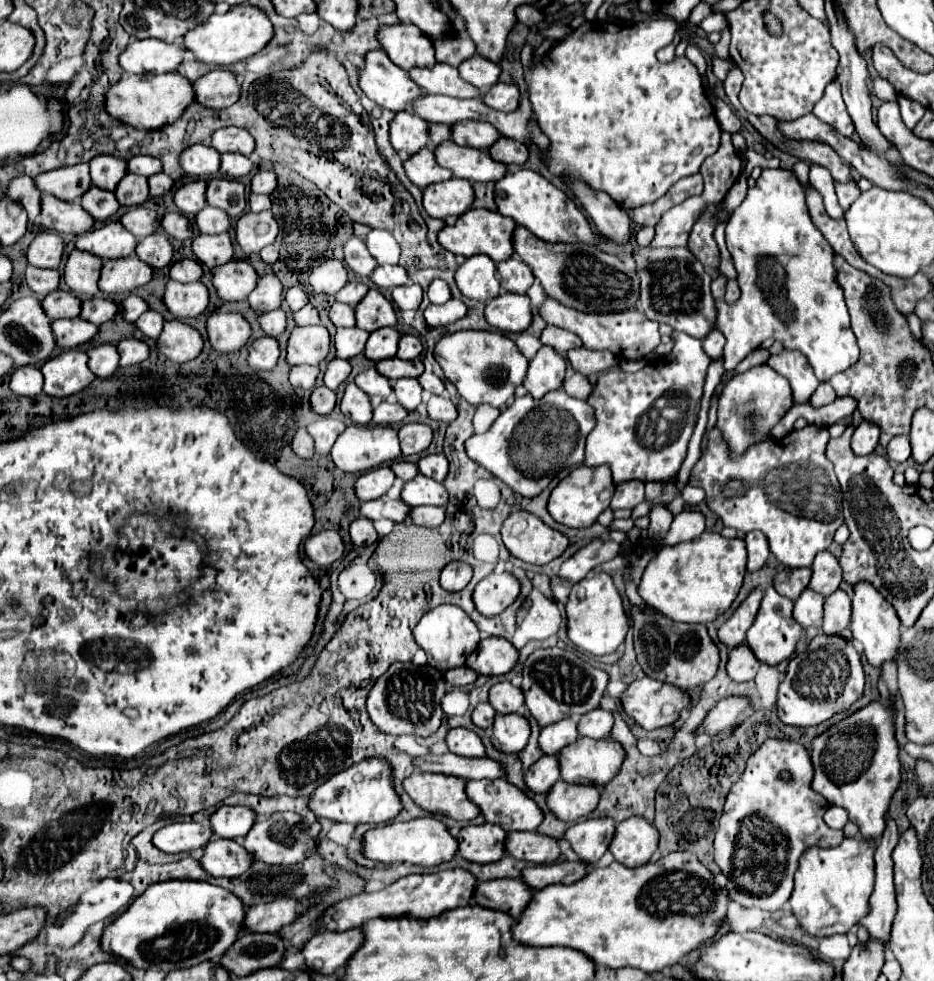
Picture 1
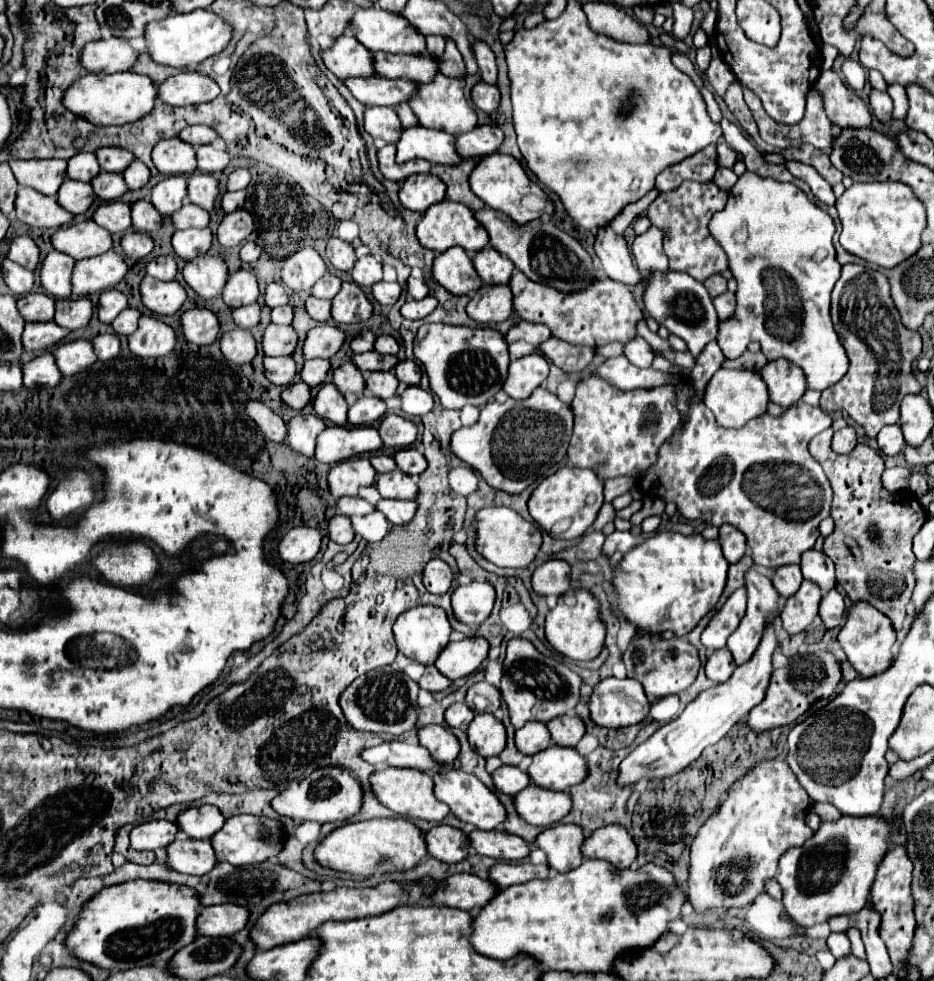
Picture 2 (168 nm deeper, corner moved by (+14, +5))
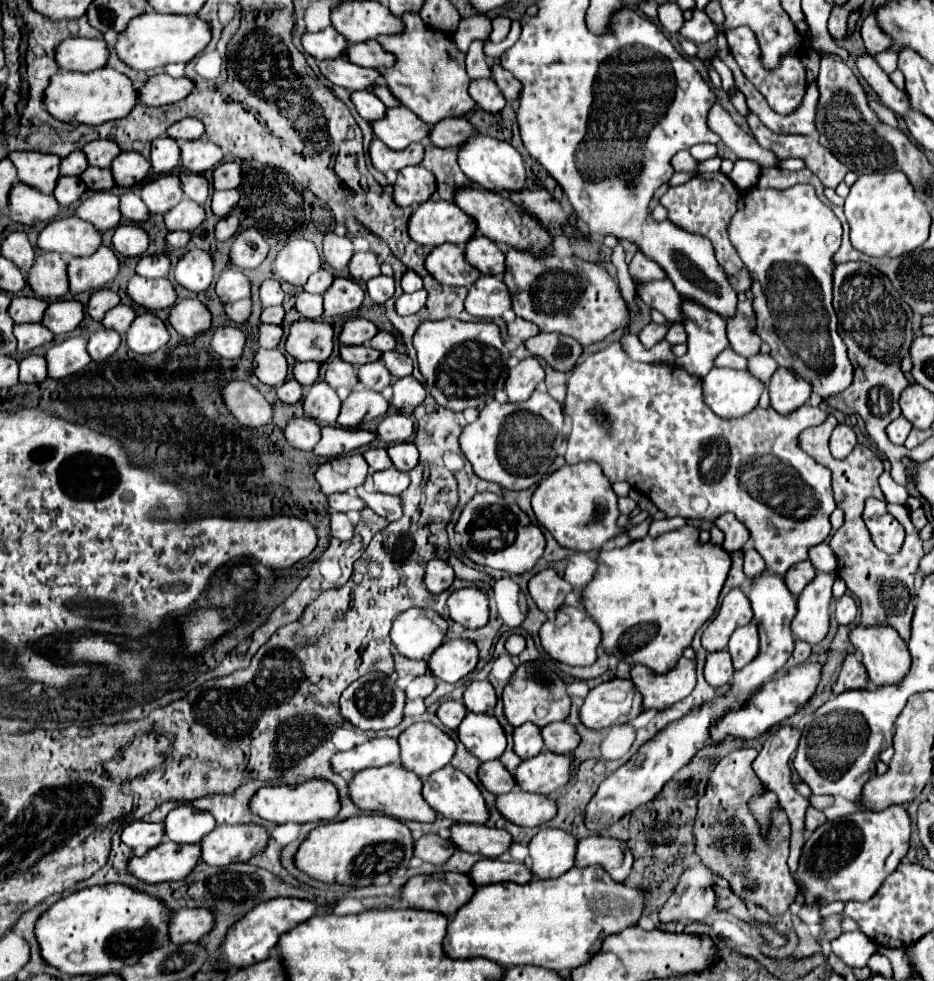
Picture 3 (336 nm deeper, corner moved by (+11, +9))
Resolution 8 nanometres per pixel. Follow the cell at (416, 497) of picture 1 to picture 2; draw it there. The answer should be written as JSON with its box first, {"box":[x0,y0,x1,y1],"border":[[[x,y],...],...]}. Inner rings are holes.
{"box":[377,470,417,500],"border":[[[393,470],[389,474],[381,474],[377,478],[377,490],[381,498],[399,498],[413,500],[417,496],[417,480],[401,470]]]}

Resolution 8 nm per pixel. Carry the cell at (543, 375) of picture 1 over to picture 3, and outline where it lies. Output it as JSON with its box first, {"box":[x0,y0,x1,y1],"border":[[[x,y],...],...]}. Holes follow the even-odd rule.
{"box":[506,356,546,402],"border":[[[528,356],[520,360],[506,378],[506,392],[510,402],[524,402],[532,396],[534,388],[544,380],[546,372],[536,356]]]}

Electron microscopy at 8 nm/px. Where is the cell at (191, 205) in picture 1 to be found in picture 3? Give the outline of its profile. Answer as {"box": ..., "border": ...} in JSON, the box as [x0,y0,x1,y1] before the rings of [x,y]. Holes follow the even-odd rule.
{"box":[140,174,184,214],"border":[[[166,174],[146,182],[140,188],[140,196],[152,214],[166,214],[184,198],[184,190],[176,174]]]}

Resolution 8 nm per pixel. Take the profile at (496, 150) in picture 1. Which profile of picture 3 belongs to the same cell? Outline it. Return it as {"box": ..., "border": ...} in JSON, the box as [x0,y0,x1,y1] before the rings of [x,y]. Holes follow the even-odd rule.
{"box":[430,118,480,148],"border":[[[450,118],[450,120],[442,120],[432,128],[430,140],[438,148],[460,148],[462,140],[468,140],[468,136],[476,136],[476,134],[480,134],[478,128],[472,126],[468,120]]]}

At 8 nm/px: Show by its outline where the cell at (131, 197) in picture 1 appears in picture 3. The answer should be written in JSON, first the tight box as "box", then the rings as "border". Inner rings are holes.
{"box":[80,166,116,192],"border":[[[90,166],[80,178],[88,184],[88,190],[92,190],[92,192],[106,192],[106,190],[112,190],[116,186],[114,176],[108,168]]]}

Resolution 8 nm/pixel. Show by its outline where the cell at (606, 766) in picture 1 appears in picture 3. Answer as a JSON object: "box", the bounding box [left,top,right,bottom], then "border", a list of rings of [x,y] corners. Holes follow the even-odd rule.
{"box":[514,752,572,794],"border":[[[540,752],[534,758],[522,760],[514,778],[524,792],[534,794],[552,794],[556,788],[564,786],[570,780],[572,758],[568,754]]]}

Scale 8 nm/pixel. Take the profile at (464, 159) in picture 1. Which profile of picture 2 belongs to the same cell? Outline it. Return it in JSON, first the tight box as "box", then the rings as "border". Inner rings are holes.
{"box":[395,124,461,166],"border":[[[419,124],[411,128],[403,128],[395,148],[399,162],[407,162],[415,158],[423,158],[433,164],[445,164],[445,166],[461,162],[461,158],[455,152],[453,134],[423,128]]]}

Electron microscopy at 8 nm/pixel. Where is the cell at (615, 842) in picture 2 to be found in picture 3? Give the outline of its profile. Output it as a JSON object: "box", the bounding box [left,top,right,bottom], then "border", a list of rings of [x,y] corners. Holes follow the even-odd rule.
{"box":[576,836,634,882],"border":[[[590,836],[578,842],[576,866],[602,866],[614,882],[624,882],[632,870],[634,856],[630,846],[618,838]]]}

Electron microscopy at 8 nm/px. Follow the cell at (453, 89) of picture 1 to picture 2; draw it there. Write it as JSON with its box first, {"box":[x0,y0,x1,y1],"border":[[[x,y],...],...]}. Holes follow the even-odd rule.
{"box":[373,52,437,82],"border":[[[375,52],[373,68],[377,76],[383,78],[407,78],[429,82],[437,74],[437,62],[427,54],[389,54]]]}

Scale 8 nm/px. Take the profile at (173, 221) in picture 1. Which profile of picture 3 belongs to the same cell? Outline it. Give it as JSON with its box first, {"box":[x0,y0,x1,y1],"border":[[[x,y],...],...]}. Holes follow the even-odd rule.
{"box":[120,190,150,222],"border":[[[128,190],[120,196],[120,212],[130,222],[146,222],[150,218],[148,208],[144,208],[144,202],[132,190]]]}

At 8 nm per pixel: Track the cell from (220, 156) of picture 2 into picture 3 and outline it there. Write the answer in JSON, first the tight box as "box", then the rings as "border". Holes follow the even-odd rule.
{"box":[182,138,224,174],"border":[[[198,138],[192,142],[184,142],[182,144],[182,168],[202,174],[214,166],[218,166],[222,162],[224,154],[220,150],[220,146],[216,146],[214,142],[206,140],[206,138]]]}

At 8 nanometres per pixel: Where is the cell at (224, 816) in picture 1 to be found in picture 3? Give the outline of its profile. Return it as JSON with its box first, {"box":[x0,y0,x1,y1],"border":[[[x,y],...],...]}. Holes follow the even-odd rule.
{"box":[164,804,216,844],"border":[[[188,804],[174,808],[164,820],[166,836],[178,844],[198,844],[214,828],[216,820],[208,812],[200,812]]]}

